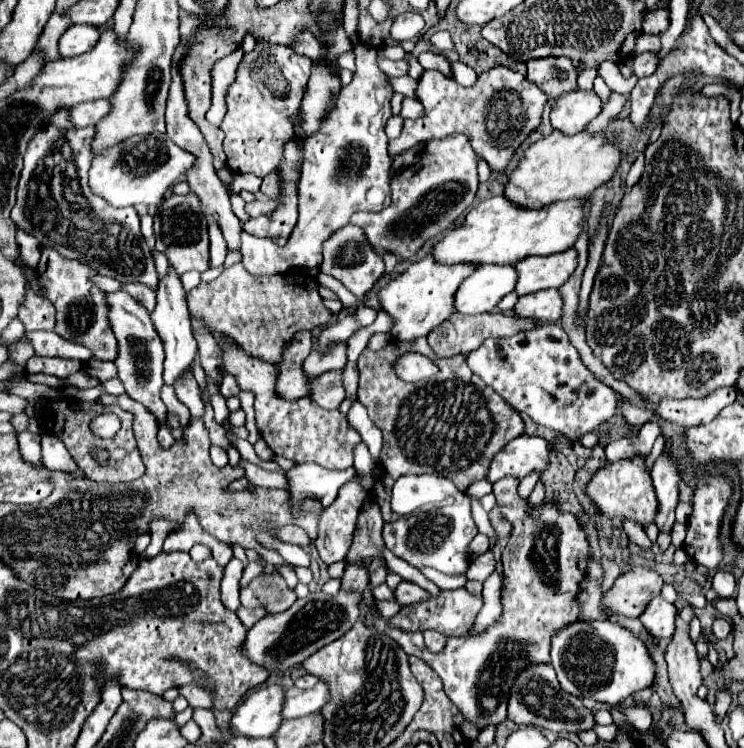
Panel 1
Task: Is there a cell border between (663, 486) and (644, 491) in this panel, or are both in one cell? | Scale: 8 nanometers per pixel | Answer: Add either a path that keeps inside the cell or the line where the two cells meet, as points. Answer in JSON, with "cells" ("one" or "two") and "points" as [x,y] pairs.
{"cells":"two","points":[[649,471],[650,478],[652,479],[654,485],[654,492],[655,495],[657,495],[658,501],[658,511],[657,515],[655,515],[654,523]]}

